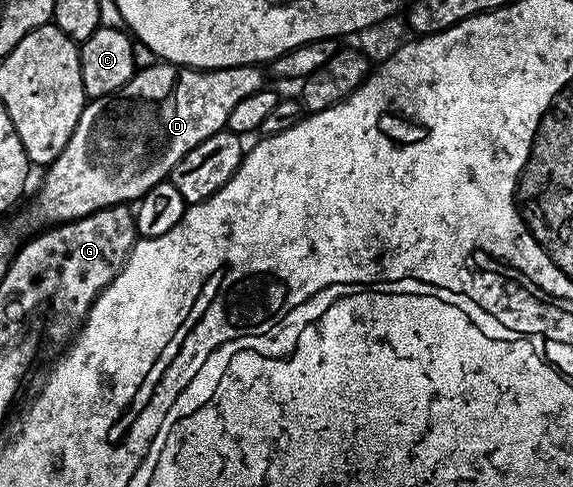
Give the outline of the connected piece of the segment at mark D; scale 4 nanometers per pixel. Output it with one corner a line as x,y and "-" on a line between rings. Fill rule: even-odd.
157,61
154,66
137,69
132,79
118,92
110,96
93,98
85,105
82,116
58,160
51,162
43,171
44,183
36,194
36,207
24,214
24,226
28,232
39,232
62,222
85,218
111,206
135,203
150,188
165,181
182,156
202,140
210,140
218,131
225,129
230,112
246,96
265,89
264,74
259,65
231,66
217,70
195,70
189,66
175,66

